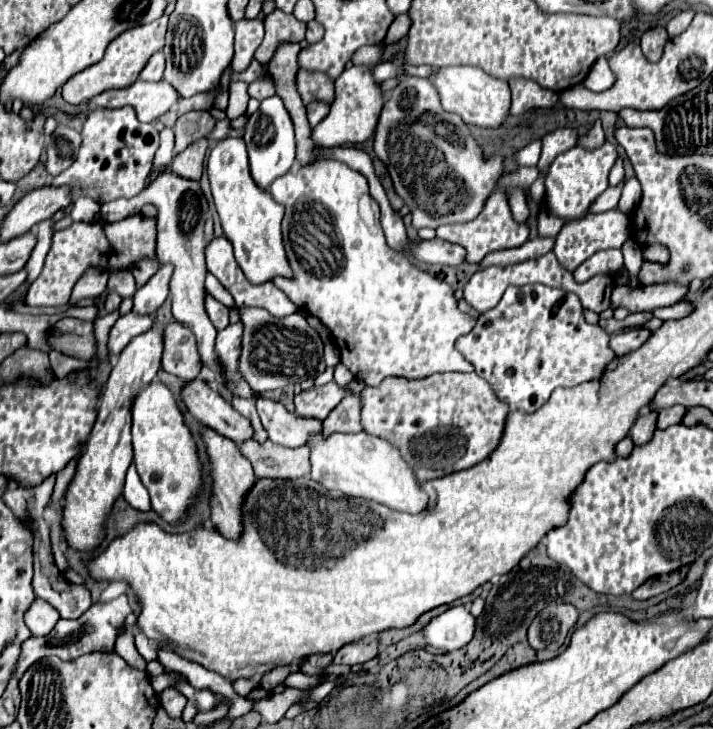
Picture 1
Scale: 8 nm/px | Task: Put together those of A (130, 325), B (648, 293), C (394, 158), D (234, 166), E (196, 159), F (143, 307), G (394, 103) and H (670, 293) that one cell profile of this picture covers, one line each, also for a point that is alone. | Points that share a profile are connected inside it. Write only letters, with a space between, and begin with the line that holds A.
A
B H
C G
D
E
F

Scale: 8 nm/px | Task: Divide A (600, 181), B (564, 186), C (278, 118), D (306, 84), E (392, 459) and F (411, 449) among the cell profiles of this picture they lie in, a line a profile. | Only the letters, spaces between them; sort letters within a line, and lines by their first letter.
A B
C
D
E
F

